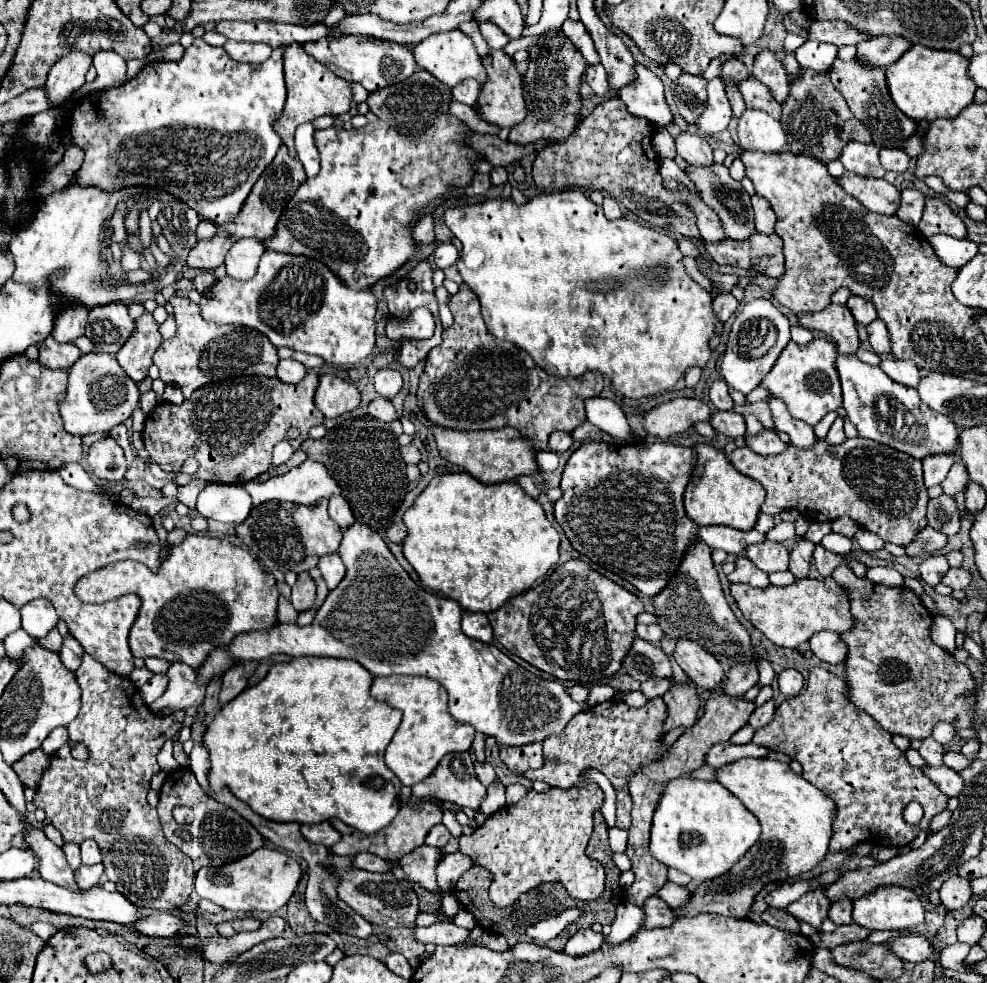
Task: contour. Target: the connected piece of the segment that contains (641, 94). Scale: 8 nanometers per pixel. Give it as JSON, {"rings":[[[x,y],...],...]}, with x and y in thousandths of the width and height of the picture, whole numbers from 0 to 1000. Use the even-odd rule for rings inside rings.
{"rings":[[[643,64],[641,68],[643,82],[627,93],[627,101],[633,105],[635,113],[641,119],[651,119],[674,129],[680,123],[680,113],[672,99],[670,80],[649,64]]]}

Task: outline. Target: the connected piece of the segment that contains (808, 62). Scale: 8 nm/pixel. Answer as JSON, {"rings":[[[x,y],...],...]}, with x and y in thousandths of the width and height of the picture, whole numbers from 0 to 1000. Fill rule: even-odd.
{"rings":[[[826,40],[816,42],[807,52],[805,58],[810,62],[812,68],[818,70],[826,70],[828,74],[834,74],[840,70],[840,66],[844,64],[844,60],[848,58],[848,50],[842,48],[840,44],[830,44]]]}

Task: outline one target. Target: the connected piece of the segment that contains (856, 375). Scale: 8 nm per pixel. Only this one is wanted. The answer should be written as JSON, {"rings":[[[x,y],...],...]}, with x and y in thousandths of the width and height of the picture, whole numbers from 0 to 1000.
{"rings":[[[864,361],[848,363],[846,371],[848,371],[852,394],[854,394],[854,416],[858,418],[860,428],[868,434],[872,445],[895,451],[899,455],[905,455],[905,457],[909,457],[913,461],[919,461],[919,463],[923,463],[925,467],[931,467],[931,469],[935,469],[941,463],[968,463],[968,465],[972,465],[974,455],[972,455],[972,438],[970,438],[968,430],[964,430],[964,426],[959,426],[957,422],[951,422],[951,420],[943,418],[931,406],[927,396],[907,390],[891,373],[882,373],[874,367],[870,367]]]}

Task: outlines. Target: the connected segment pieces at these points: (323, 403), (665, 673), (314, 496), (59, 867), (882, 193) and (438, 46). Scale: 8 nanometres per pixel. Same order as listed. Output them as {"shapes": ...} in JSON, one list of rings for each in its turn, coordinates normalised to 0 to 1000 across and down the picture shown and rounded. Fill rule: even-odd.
{"shapes":[[[[325,381],[319,398],[319,412],[329,424],[341,424],[364,412],[364,398],[356,388],[341,381]]],[[[647,648],[631,670],[631,679],[643,693],[656,693],[660,689],[680,689],[678,668],[670,662],[670,658],[660,656]]],[[[315,467],[307,469],[303,475],[291,479],[289,483],[275,485],[268,491],[254,489],[254,491],[248,493],[248,497],[256,508],[256,516],[262,516],[262,514],[266,514],[271,510],[295,510],[295,512],[303,512],[303,514],[321,514],[325,508],[335,508],[337,504],[343,504],[343,495],[333,485],[331,477],[325,471],[319,471]]],[[[31,841],[27,847],[27,856],[31,858],[31,864],[42,872],[42,882],[40,888],[46,896],[52,896],[60,902],[72,904],[72,906],[82,906],[76,898],[74,886],[68,882],[68,876],[64,872],[64,866],[60,862],[56,862],[42,843]]],[[[856,174],[852,180],[848,180],[848,186],[880,215],[905,219],[911,211],[911,192],[897,182],[882,182]]],[[[465,30],[453,32],[453,34],[441,34],[441,36],[433,38],[429,44],[420,46],[418,56],[420,56],[420,62],[427,70],[435,72],[439,78],[443,78],[453,89],[461,89],[463,84],[467,84],[473,78],[479,78],[485,84],[491,84],[491,80],[493,80],[491,68],[489,68],[479,44],[477,44],[477,40],[473,40]]]]}

